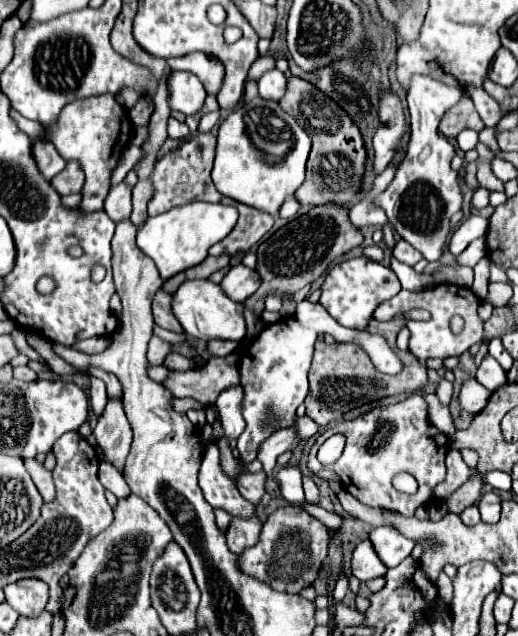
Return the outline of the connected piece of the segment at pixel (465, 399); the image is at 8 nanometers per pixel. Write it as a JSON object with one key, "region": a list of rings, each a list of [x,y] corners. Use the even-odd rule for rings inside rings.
{"region":[[[476,379],[466,380],[460,384],[458,392],[458,404],[462,410],[482,410],[490,398],[490,392],[486,390]]]}

